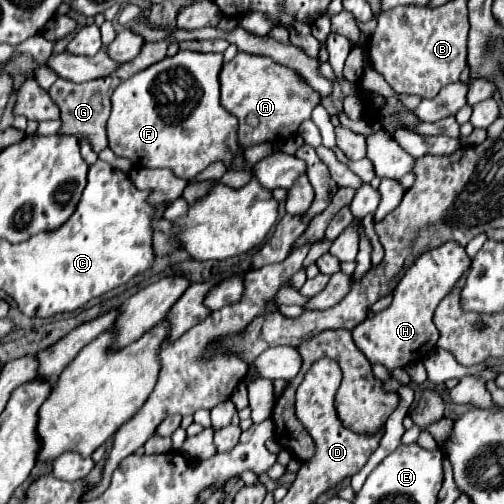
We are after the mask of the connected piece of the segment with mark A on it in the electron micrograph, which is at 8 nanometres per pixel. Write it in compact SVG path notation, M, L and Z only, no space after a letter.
M238 52L232 62L226 62L220 72L222 106L238 119L240 150L233 160L232 169L244 164L244 150L262 142L286 140L296 134L298 126L310 118L314 106L320 102L318 92L302 84L294 70L270 60L268 56L250 56Z

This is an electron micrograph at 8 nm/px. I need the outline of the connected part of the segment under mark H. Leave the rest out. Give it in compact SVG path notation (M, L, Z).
M446 242L430 252L424 252L402 276L396 286L392 304L374 314L372 320L366 318L362 324L352 328L354 344L362 350L370 364L382 364L388 370L404 368L412 360L421 360L426 352L436 346L438 330L432 324L432 316L440 300L454 290L454 284L470 268L470 256L460 244Z

